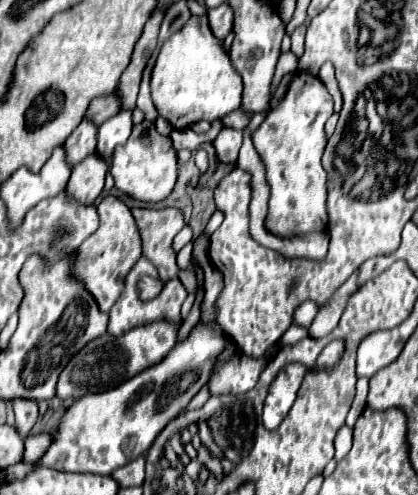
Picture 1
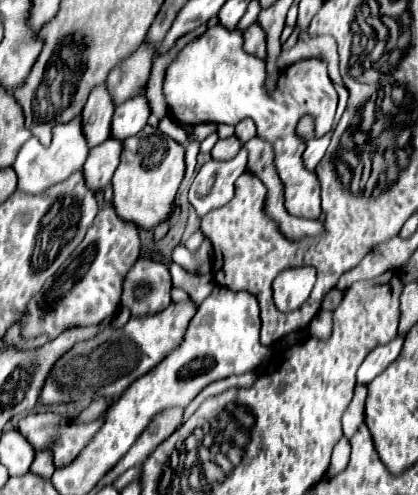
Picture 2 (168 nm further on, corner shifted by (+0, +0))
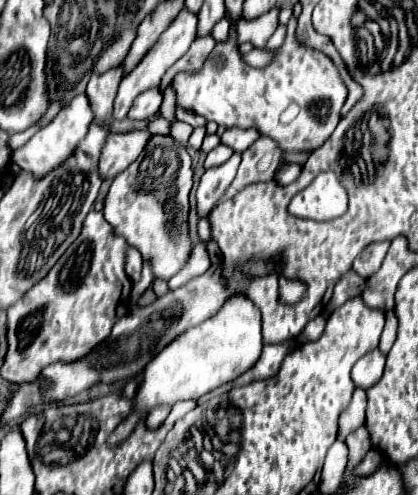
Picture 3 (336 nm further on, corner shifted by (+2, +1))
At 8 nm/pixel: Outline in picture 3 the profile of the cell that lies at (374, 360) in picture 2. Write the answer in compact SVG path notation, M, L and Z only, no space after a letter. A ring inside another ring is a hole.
M378 349L366 353L352 367L352 381L354 381L354 385L362 387L362 389L370 389L374 383L380 381L382 373L384 373L384 363L386 363L386 357Z

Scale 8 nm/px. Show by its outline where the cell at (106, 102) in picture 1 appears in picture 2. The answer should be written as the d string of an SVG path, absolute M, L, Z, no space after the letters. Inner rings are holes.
M142 44L130 58L120 62L110 74L108 74L108 92L114 100L114 104L122 104L128 98L134 98L142 94L144 82L150 76L150 66L152 66L152 56L154 50Z

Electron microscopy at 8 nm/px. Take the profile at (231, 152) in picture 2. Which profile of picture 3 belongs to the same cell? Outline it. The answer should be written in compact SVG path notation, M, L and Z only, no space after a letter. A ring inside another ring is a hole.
M218 145L216 149L212 149L212 151L208 153L208 157L206 157L206 161L204 161L204 167L210 169L210 167L216 167L216 165L222 165L222 163L226 163L226 161L230 159L232 153L234 153L234 151L232 151L230 147Z

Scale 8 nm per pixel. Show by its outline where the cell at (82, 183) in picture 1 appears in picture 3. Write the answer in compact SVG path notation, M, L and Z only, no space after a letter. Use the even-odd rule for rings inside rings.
M150 131L112 133L100 155L102 179L114 179L120 171L124 171L142 153L150 135Z

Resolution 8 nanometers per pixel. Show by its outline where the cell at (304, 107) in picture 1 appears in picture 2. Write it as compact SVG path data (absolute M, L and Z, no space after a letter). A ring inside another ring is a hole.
M220 24L210 26L178 52L164 74L162 88L168 114L174 122L188 126L202 122L236 124L242 118L252 118L258 136L272 144L276 156L274 164L284 184L284 206L288 214L318 220L322 214L320 182L314 170L304 168L302 154L306 142L296 134L296 126L302 116L310 114L314 118L314 136L324 136L332 128L338 94L328 78L326 62L320 58L300 60L284 68L272 94L268 94L264 86L264 66L264 60L244 52L242 32L226 30Z

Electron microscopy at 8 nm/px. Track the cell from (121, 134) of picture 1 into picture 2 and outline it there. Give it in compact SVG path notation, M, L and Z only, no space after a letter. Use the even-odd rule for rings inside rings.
M142 94L126 100L126 104L116 106L116 112L112 116L112 138L126 140L128 136L134 136L146 126L148 116L150 106Z

